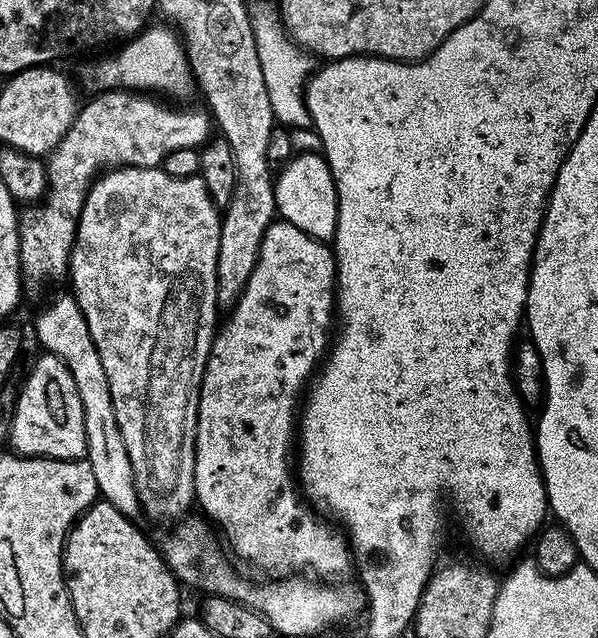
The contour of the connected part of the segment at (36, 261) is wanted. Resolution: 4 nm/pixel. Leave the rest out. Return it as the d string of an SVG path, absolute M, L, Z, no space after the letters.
M104 90L88 105L81 107L65 137L47 157L48 190L44 199L29 204L19 213L20 229L20 275L23 283L32 288L44 288L55 280L68 276L78 222L86 194L92 188L96 177L114 168L158 168L174 150L200 148L208 143L214 132L214 121L203 107L171 108L171 103L135 90Z

